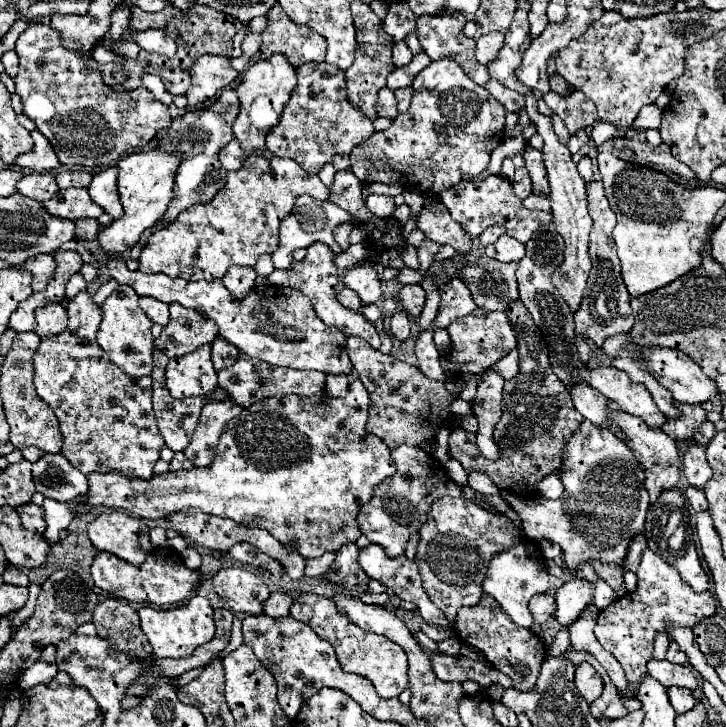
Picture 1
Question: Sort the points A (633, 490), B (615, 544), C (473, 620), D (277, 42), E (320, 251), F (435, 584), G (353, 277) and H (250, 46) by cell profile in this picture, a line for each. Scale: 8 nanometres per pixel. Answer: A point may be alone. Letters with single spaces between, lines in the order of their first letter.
A B
C
D
E
F
G
H

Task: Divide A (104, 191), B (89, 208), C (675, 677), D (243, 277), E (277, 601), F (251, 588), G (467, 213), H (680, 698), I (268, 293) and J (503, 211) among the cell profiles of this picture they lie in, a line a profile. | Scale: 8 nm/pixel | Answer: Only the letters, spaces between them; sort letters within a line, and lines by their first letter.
A
B
C
D
E
F
G J
H
I

